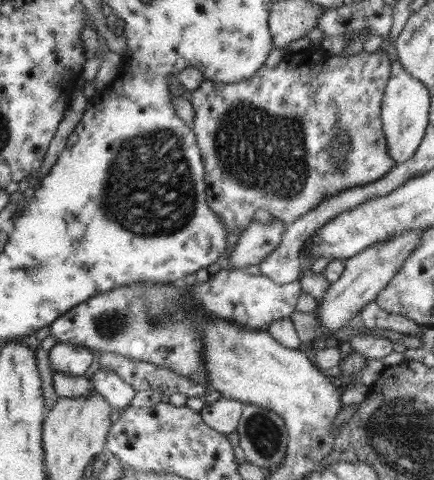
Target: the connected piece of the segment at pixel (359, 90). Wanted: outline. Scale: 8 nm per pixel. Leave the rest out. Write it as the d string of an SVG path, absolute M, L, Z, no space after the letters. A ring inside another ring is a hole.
M306 50L306 51L300 51L300 52L296 52L296 53L288 53L288 54L287 54L287 55L286 55L286 56L285 56L285 57L283 57L283 59L282 59L282 60L281 60L281 61L280 61L280 63L279 63L279 64L278 64L278 65L276 65L276 66L274 66L274 67L268 67L268 66L267 66L267 65L265 65L265 64L264 64L264 65L262 65L262 66L261 66L261 67L260 67L260 68L259 68L259 69L258 69L258 70L257 70L257 71L256 71L256 72L255 72L255 73L254 73L254 74L253 74L253 75L252 75L252 76L251 76L251 77L250 77L250 78L247 78L247 79L246 79L246 80L243 80L243 81L240 81L240 82L232 82L232 83L222 83L222 82L216 82L216 81L214 81L214 80L210 80L210 79L203 79L203 81L202 81L202 84L201 84L201 85L200 85L200 86L198 86L198 87L196 87L196 88L195 88L195 89L194 89L194 90L193 90L193 91L192 91L192 101L191 101L191 106L192 106L192 107L193 107L193 110L194 110L194 113L195 113L195 115L194 115L194 122L193 122L193 125L192 125L192 126L191 126L191 129L192 129L192 130L193 130L193 131L194 131L194 134L195 134L195 135L196 135L196 140L197 140L197 145L198 145L198 148L199 148L199 149L200 149L200 154L201 154L201 157L202 157L202 162L203 162L203 165L204 165L204 170L206 170L206 176L204 176L204 180L206 180L206 202L208 202L208 206L209 206L209 207L210 207L210 208L211 208L211 209L212 209L212 210L213 210L213 211L214 211L214 212L215 212L215 213L216 213L216 214L217 214L217 215L218 215L218 216L219 216L219 218L221 218L221 221L222 221L222 222L223 222L223 223L224 223L224 224L225 224L225 227L226 227L226 228L227 228L227 231L228 231L228 232L230 232L230 233L231 233L231 232L234 232L234 230L244 230L244 229L245 229L245 228L246 228L246 227L247 227L247 226L248 226L248 225L249 225L249 224L250 224L250 223L251 223L251 222L253 222L253 218L252 218L252 216L254 216L254 212L256 212L256 210L260 210L260 209L264 209L264 210L267 210L267 211L268 211L268 212L270 212L270 214L272 214L272 216L273 216L273 217L274 217L274 218L277 218L277 219L278 219L278 220L281 220L281 222L283 222L283 224L286 224L286 225L288 225L288 224L289 224L289 223L292 223L292 222L294 222L294 221L295 221L295 220L298 220L298 219L299 219L299 218L300 218L300 217L301 217L301 216L304 216L304 215L305 215L305 214L306 214L306 213L307 213L307 212L310 212L310 211L311 211L311 210L314 210L314 209L315 209L315 208L316 208L316 207L317 207L317 206L318 206L318 205L319 205L319 204L320 204L320 203L321 203L321 202L322 202L322 201L323 201L323 200L324 200L324 199L326 199L326 198L328 198L328 197L330 197L330 196L332 196L332 197L333 197L333 196L334 196L334 195L335 195L335 194L338 194L338 193L339 193L339 192L342 192L342 191L343 191L343 190L344 190L344 189L346 189L346 188L352 188L352 187L353 187L353 186L360 186L360 185L362 185L362 184L368 184L368 183L369 183L369 182L372 182L372 181L375 181L375 180L378 180L378 179L379 179L379 178L382 178L382 176L384 176L384 175L385 175L385 174L386 174L386 173L387 173L387 172L388 172L388 171L389 171L389 170L390 170L390 169L391 169L391 168L392 168L392 167L393 167L393 166L394 166L394 165L396 165L396 164L395 164L395 160L394 160L394 159L393 159L393 158L390 158L390 155L389 155L389 154L388 154L388 153L387 153L387 144L386 144L386 139L385 139L385 134L384 134L384 133L383 133L383 126L382 126L382 121L381 121L381 106L382 106L382 104L381 104L381 102L382 102L382 98L384 98L384 94L385 94L385 88L386 88L386 85L387 85L387 82L388 82L388 79L389 79L389 78L390 78L390 75L391 75L391 62L390 62L390 59L389 59L389 58L388 58L388 55L387 55L387 53L386 53L386 52L385 52L385 51L382 51L382 50L380 50L380 51L378 51L378 52L376 52L376 53L369 53L369 52L366 52L366 51L362 51L362 52L358 52L358 54L355 54L355 55L349 55L349 56L339 56L339 55L329 55L329 56L326 56L326 57L323 57L323 58L322 58L322 59L320 59L320 56L318 56L318 52L316 52L316 50L314 50L314 52L311 52L311 51L310 51L310 50ZM339 130L343 130L343 131L344 131L344 132L347 132L347 133L348 133L348 134L349 134L349 135L350 135L350 146L349 146L349 148L348 148L348 150L346 150L346 152L344 152L344 155L343 155L343 156L342 156L342 159L341 159L341 160L342 160L342 161L341 161L341 162L340 162L340 163L337 163L337 159L336 159L336 158L337 158L337 154L336 154L336 155L335 155L335 153L334 153L334 152L333 152L333 150L332 150L332 156L331 156L331 150L330 150L330 149L329 149L329 148L331 148L331 146L333 146L333 138L334 138L334 137L335 137L335 136L336 136L336 135L337 135L337 132L339 132Z

